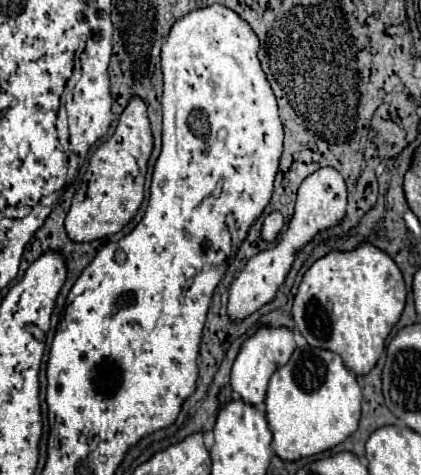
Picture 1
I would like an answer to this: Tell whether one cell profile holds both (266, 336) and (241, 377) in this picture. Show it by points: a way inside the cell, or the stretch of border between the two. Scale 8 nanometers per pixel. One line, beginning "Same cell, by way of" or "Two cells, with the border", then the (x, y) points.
Same cell, by way of (254, 355)

